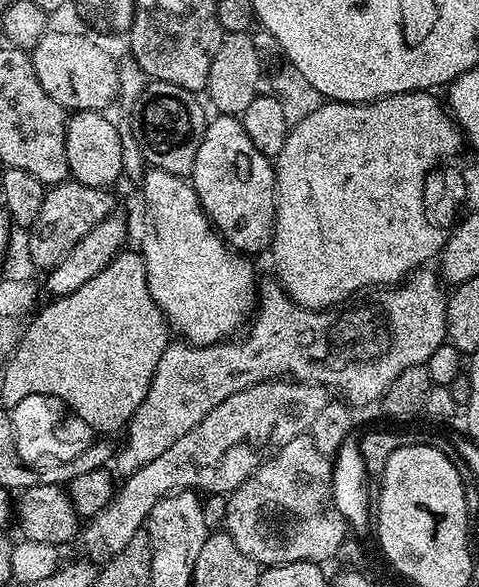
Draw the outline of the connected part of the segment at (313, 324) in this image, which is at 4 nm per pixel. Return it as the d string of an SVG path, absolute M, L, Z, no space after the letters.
M430 268L415 270L409 278L397 286L380 286L328 310L309 310L298 306L286 295L286 290L277 280L270 280L257 287L256 309L249 319L250 331L243 338L214 342L210 346L192 346L185 340L171 341L148 388L148 396L136 408L130 417L126 430L126 443L117 447L113 455L112 466L122 476L135 474L141 466L156 460L184 432L192 432L216 404L224 404L228 396L240 392L258 382L268 382L285 376L295 382L311 382L314 386L324 386L327 391L334 390L339 399L345 400L351 407L377 403L384 396L388 384L404 372L404 368L424 366L426 361L446 341L446 300L447 291L437 273Z

